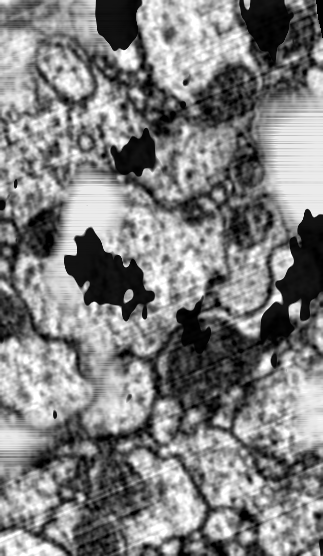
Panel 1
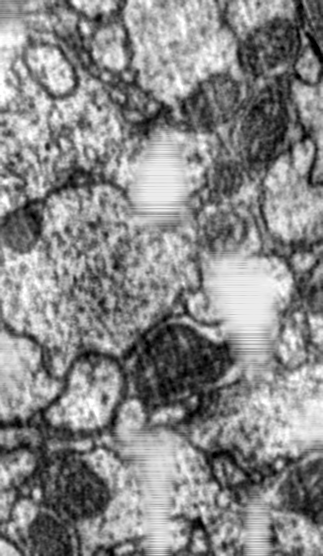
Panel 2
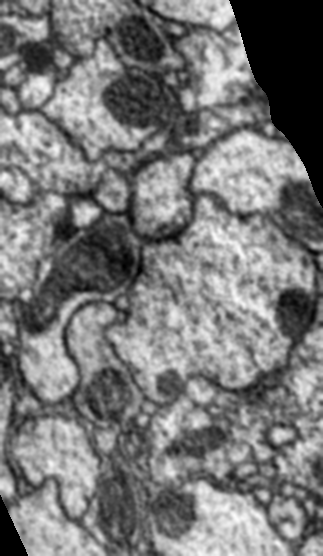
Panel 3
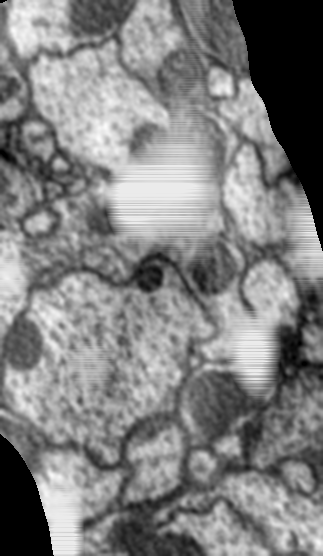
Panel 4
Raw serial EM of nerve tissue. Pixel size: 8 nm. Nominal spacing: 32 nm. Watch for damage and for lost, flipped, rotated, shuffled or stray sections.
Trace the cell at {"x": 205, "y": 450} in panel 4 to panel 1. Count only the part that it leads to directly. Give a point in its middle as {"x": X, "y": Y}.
{"x": 167, "y": 412}

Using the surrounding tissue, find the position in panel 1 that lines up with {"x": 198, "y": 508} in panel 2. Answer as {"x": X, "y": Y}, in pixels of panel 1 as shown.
{"x": 243, "y": 501}

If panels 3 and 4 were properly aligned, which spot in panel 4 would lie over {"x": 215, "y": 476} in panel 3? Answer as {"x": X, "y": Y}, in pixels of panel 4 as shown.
{"x": 106, "y": 183}

